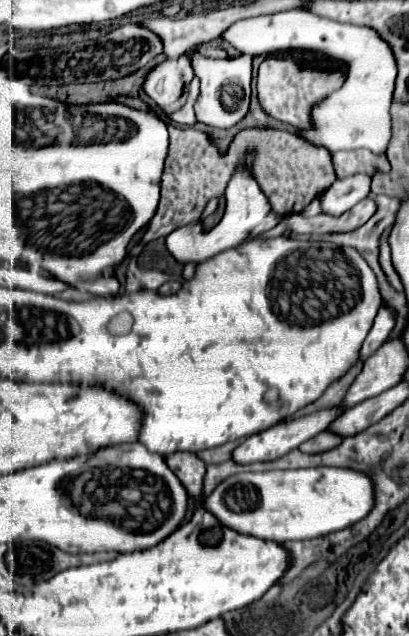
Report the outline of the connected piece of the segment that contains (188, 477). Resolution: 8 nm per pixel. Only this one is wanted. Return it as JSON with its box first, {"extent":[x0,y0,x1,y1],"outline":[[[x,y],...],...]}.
{"extent":[165,453,205,497],"outline":[[[173,453],[165,461],[171,467],[171,471],[179,477],[179,481],[185,485],[187,493],[193,497],[199,497],[203,487],[205,463],[193,453]]]}

